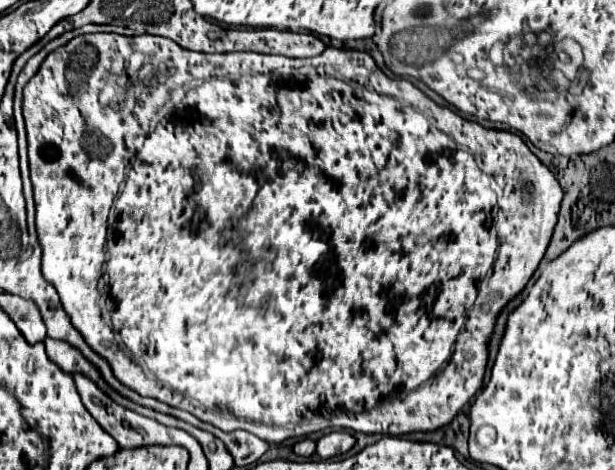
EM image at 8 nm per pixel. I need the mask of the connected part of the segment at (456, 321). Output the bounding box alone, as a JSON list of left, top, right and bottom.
[22,33,562,443]

